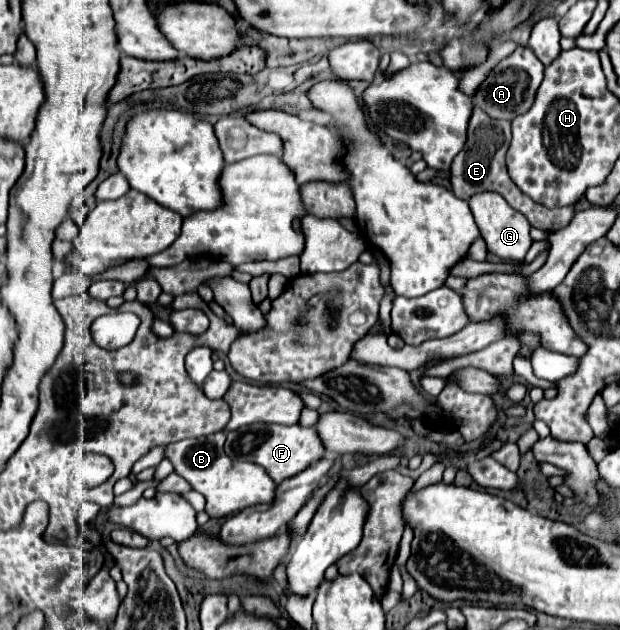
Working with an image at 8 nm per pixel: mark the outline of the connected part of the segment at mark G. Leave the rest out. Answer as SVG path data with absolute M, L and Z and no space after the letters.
M484 192L484 194L476 194L468 200L470 210L474 214L474 220L480 228L480 236L484 238L488 252L502 258L502 260L512 260L512 262L522 262L526 252L532 246L532 238L530 238L530 224L528 220L518 214L512 206L508 206L506 200L502 200L500 194L494 192Z

